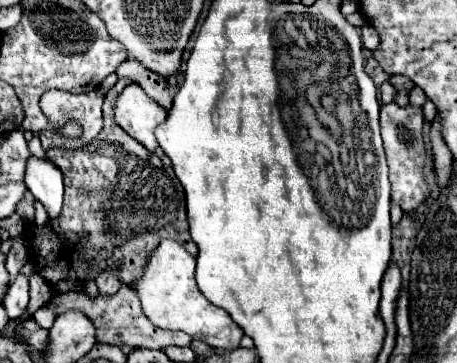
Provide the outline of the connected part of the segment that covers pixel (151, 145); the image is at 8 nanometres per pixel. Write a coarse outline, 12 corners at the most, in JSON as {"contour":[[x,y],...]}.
{"contour":[[138,84],[126,86],[114,120],[148,152],[166,110]]}

